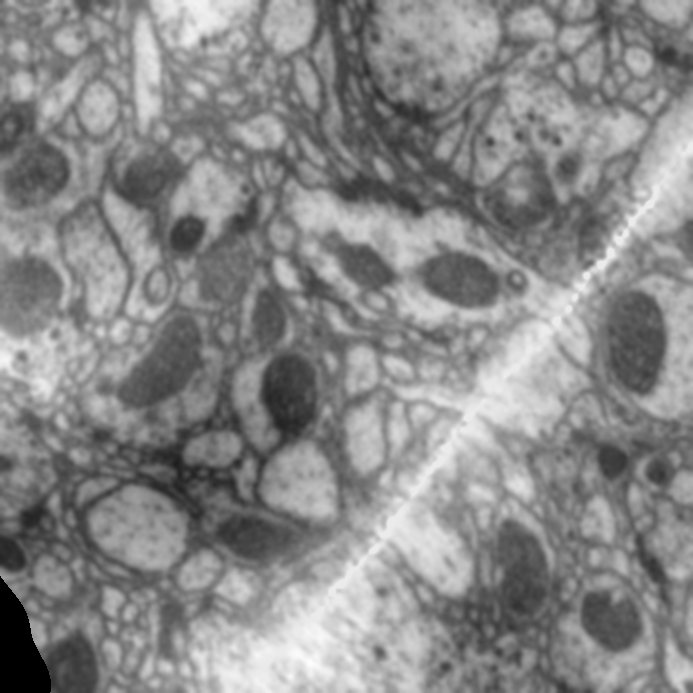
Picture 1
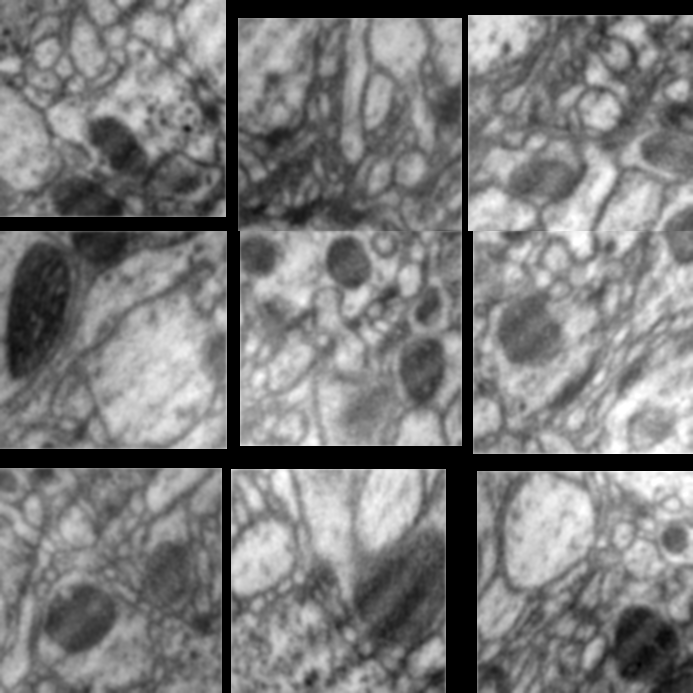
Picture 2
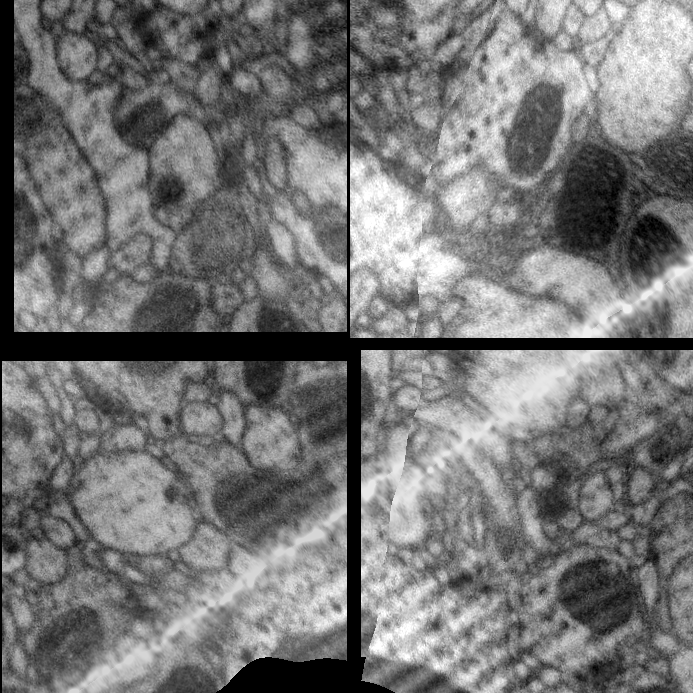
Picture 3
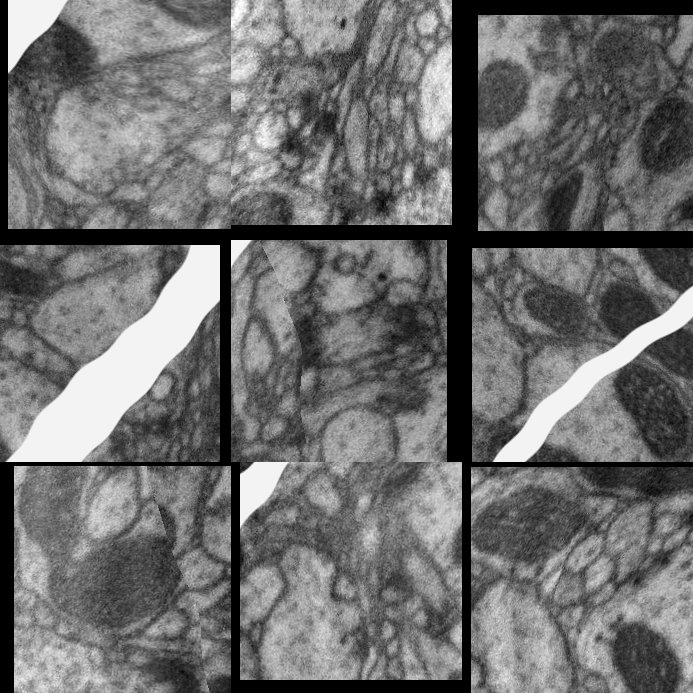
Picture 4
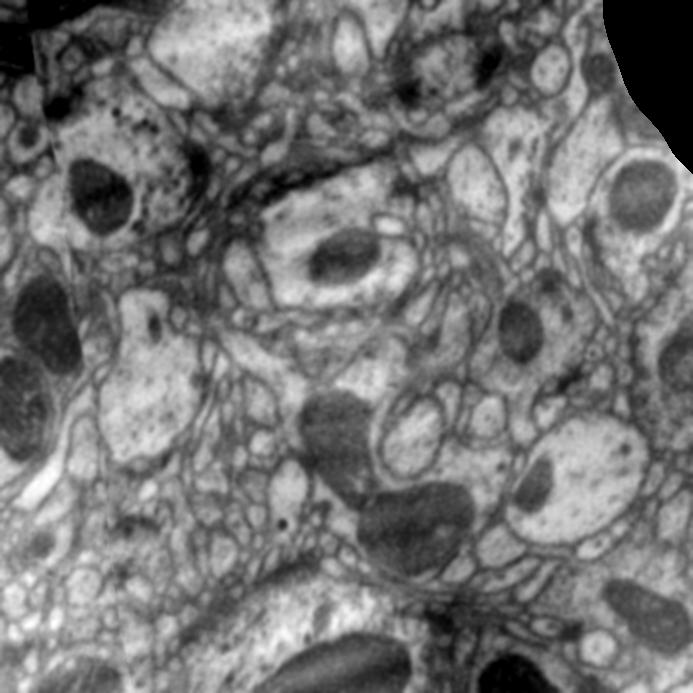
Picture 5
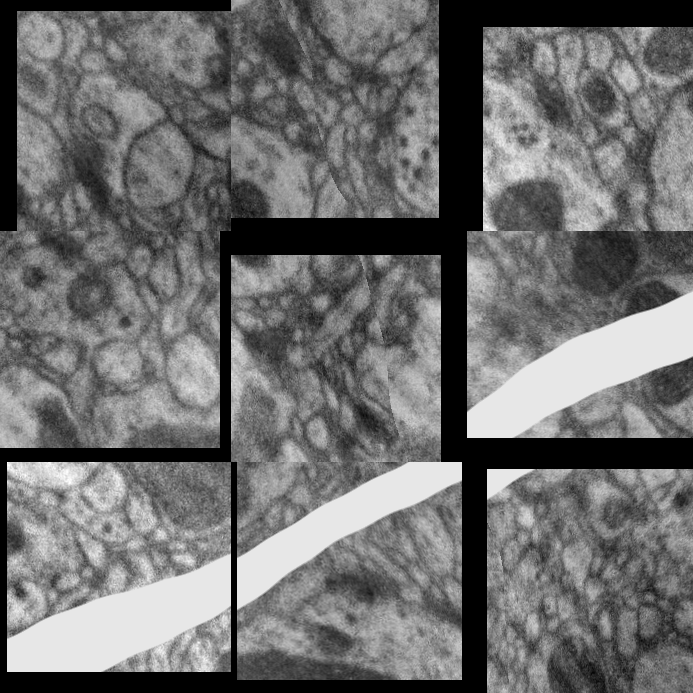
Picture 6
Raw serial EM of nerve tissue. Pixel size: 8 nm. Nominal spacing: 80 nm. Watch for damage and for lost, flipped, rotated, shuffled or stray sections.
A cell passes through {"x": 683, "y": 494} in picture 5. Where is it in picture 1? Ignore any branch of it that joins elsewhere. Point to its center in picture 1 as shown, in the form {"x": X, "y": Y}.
{"x": 54, "y": 579}

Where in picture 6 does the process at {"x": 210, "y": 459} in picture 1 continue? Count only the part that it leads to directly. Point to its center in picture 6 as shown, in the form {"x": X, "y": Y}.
{"x": 118, "y": 361}

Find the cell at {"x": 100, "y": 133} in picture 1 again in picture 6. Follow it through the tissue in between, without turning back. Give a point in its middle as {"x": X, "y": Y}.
{"x": 41, "y": 34}

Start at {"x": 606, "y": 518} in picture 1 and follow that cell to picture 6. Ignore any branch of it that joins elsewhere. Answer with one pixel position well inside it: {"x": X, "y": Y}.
{"x": 577, "y": 558}

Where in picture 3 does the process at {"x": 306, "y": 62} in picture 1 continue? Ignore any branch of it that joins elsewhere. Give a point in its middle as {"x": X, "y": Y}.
{"x": 259, "y": 6}

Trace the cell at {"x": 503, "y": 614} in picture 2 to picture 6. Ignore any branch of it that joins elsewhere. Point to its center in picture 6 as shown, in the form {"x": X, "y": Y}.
{"x": 108, "y": 491}

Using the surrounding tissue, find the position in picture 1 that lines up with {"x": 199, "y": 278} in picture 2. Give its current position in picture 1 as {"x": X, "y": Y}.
{"x": 507, "y": 300}

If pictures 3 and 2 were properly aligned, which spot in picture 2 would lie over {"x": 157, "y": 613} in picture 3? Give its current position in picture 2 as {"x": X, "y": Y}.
{"x": 563, "y": 635}

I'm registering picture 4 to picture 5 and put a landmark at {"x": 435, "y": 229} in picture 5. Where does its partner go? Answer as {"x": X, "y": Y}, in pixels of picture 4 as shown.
{"x": 590, "y": 30}

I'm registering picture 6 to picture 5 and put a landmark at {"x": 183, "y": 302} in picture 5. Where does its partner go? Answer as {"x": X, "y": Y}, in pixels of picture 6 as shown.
{"x": 393, "y": 318}

